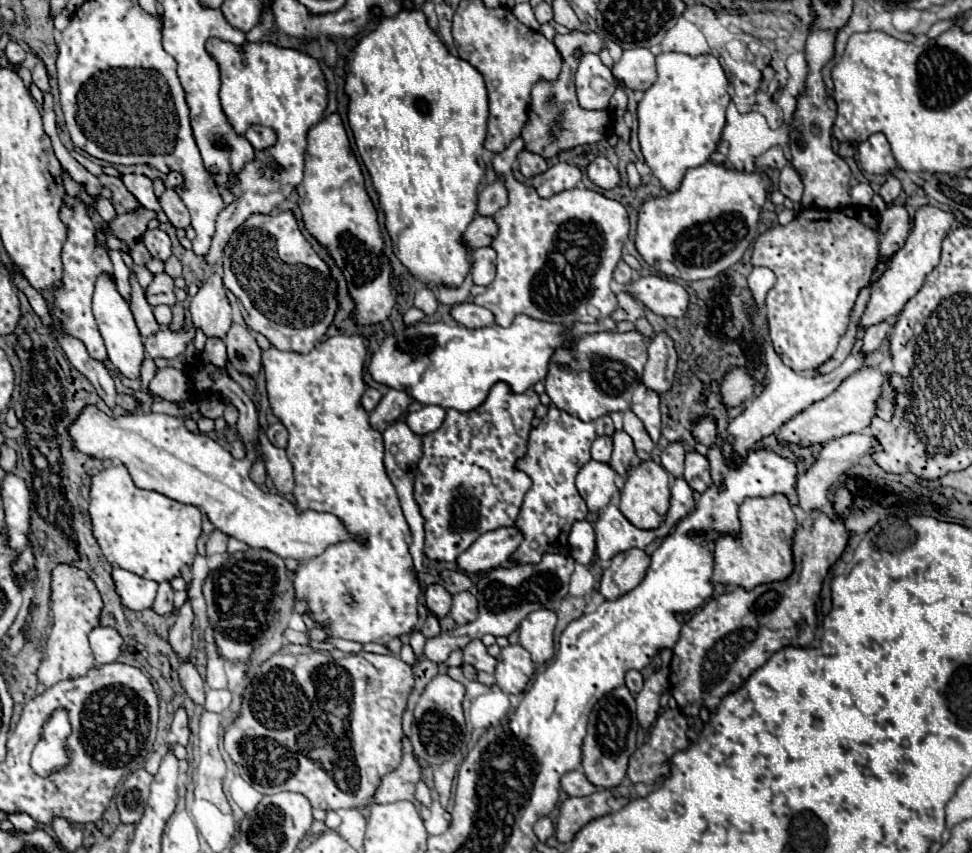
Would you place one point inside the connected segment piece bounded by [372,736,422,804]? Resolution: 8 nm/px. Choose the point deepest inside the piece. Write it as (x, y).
(398, 785)

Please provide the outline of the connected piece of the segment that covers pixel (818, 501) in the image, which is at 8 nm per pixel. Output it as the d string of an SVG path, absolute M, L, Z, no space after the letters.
M846 434L842 438L836 438L836 440L830 440L830 442L822 444L822 450L820 450L816 462L804 474L800 474L798 480L796 480L796 492L798 492L798 500L800 500L798 506L804 512L820 510L828 514L830 518L834 518L832 517L834 513L829 499L830 490L832 490L834 482L842 474L846 474L846 470L850 470L852 466L860 464L860 460L864 460L866 456L870 456L872 452L876 452L878 448L880 448L878 440L872 438L870 434Z

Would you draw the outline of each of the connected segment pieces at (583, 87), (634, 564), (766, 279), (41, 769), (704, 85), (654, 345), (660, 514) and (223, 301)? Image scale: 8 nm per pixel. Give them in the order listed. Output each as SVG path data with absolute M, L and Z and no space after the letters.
M584 54L576 72L576 94L580 106L588 110L608 108L614 90L610 68L602 64L598 54Z
M638 548L616 554L600 580L600 594L604 600L616 600L636 588L642 582L648 566L650 558Z
M754 268L754 270L750 272L747 281L748 288L752 290L752 298L754 298L754 302L756 302L756 308L762 310L762 306L764 306L764 296L766 296L766 292L774 286L774 282L776 282L774 272L768 270L768 268Z
M64 710L54 712L50 722L44 726L44 738L32 752L32 768L40 776L48 776L68 762L68 752L64 750L66 736L70 734L70 722Z
M662 52L656 56L658 80L644 92L644 98L638 104L638 138L640 148L650 166L652 174L660 178L666 192L672 192L680 186L688 168L702 166L708 162L708 156L716 150L720 132L724 128L724 112L730 102L728 94L728 78L724 76L724 68L714 54L690 56L682 52Z
M656 332L648 344L648 362L644 368L642 382L660 394L668 392L674 382L676 362L678 354L672 338L668 338L668 334L664 332Z
M642 460L626 474L626 484L622 488L622 514L638 528L658 528L670 506L670 488L668 488L668 472L656 464L654 460Z
M214 272L190 302L194 326L200 326L206 336L224 338L232 324L232 306L226 298L222 272Z

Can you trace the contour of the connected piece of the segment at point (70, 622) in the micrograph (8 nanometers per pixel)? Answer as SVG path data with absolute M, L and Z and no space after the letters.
M56 566L52 572L52 598L50 598L50 626L48 626L48 644L44 650L42 664L38 668L38 680L50 688L56 682L68 678L80 678L88 674L94 666L92 650L88 644L88 634L94 626L98 626L98 616L102 610L100 594L94 582L86 576L86 572L74 566Z

